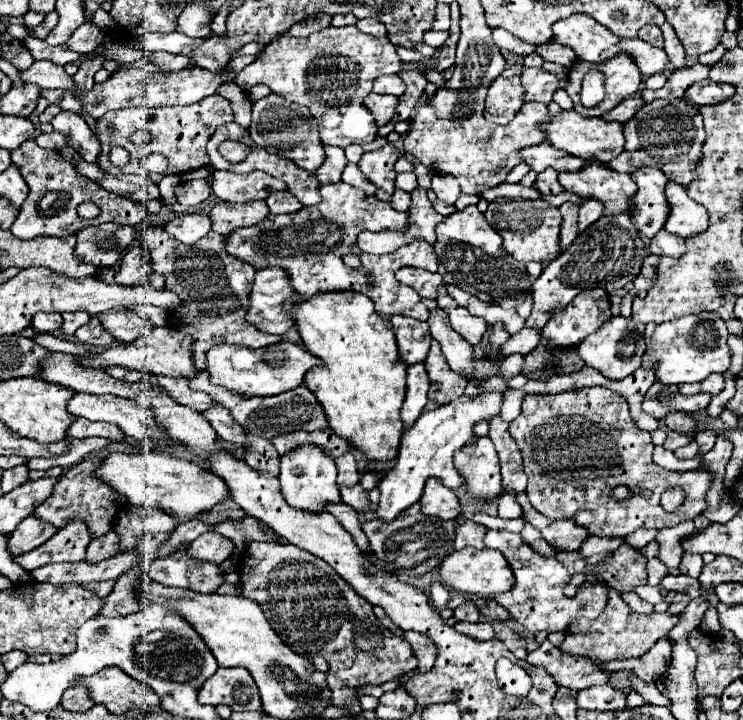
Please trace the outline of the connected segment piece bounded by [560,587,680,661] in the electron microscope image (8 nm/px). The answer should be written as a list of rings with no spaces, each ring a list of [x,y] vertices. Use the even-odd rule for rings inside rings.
[[[608,587],[608,605],[606,609],[596,617],[596,619],[574,619],[568,629],[566,637],[560,645],[564,653],[570,655],[590,655],[592,659],[602,659],[602,661],[612,661],[612,659],[632,659],[632,657],[642,657],[648,653],[654,643],[666,635],[674,623],[678,623],[680,617],[668,615],[668,613],[648,613],[640,615],[624,603],[622,595]]]

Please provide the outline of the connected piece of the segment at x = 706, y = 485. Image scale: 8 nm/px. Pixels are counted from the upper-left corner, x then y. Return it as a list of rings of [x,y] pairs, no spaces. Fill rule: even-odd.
[[[582,387],[570,389],[558,395],[526,395],[522,401],[521,413],[510,423],[510,433],[516,439],[522,459],[524,459],[524,473],[528,475],[528,489],[526,495],[532,507],[550,517],[550,519],[568,519],[574,517],[580,525],[584,525],[590,535],[596,537],[626,537],[638,527],[674,527],[682,521],[696,519],[700,513],[706,511],[706,491],[710,489],[714,477],[710,471],[686,471],[678,473],[678,481],[668,481],[670,471],[658,467],[652,461],[652,439],[648,431],[636,427],[630,417],[628,403],[618,393],[606,387]],[[618,485],[626,485],[632,489],[632,499],[628,501],[614,501],[612,489]],[[668,487],[682,487],[686,493],[686,501],[676,513],[666,513],[660,507],[660,495]],[[644,489],[650,489],[654,495],[650,499],[640,497]]]

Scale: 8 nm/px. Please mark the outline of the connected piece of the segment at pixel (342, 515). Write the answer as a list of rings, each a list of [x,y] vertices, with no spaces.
[[[332,503],[330,507],[326,507],[328,513],[332,513],[340,525],[354,537],[354,541],[358,543],[358,547],[364,551],[364,555],[370,559],[370,561],[376,561],[374,553],[368,551],[368,537],[364,535],[362,527],[360,527],[360,521],[358,521],[358,513],[352,509],[352,507],[346,507],[344,503]]]

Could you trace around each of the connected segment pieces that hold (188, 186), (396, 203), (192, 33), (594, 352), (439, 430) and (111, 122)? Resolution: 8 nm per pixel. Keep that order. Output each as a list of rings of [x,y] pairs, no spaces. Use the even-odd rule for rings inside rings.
[[[196,179],[196,181],[184,181],[176,187],[176,199],[184,207],[194,207],[200,205],[208,199],[212,193],[208,179]]]
[[[396,189],[394,195],[392,195],[390,205],[392,205],[396,211],[408,211],[408,209],[410,209],[410,195],[404,193],[404,191],[400,191],[400,189]]]
[[[200,1],[200,3],[192,3],[188,5],[180,19],[178,19],[178,25],[180,25],[180,31],[188,37],[210,37],[214,35],[212,29],[210,29],[210,23],[212,19],[216,17],[216,11],[208,5],[208,1]]]
[[[612,317],[608,323],[604,323],[604,327],[600,331],[588,335],[576,347],[576,351],[580,353],[580,357],[584,359],[584,363],[588,367],[600,371],[606,379],[624,379],[628,375],[632,375],[642,363],[642,355],[646,351],[644,325],[642,323],[634,323],[634,319]]]
[[[486,393],[486,395],[478,395],[474,399],[468,399],[462,395],[454,403],[442,405],[434,411],[424,411],[416,419],[416,423],[402,435],[396,465],[380,481],[380,487],[378,487],[380,503],[376,507],[376,519],[390,523],[404,509],[408,509],[410,505],[420,501],[424,485],[430,477],[436,477],[448,489],[458,489],[464,481],[462,481],[462,475],[454,469],[454,463],[452,463],[454,451],[464,447],[464,443],[468,443],[474,437],[472,427],[476,421],[480,421],[480,419],[488,421],[490,417],[500,413],[500,407],[502,407],[502,395]]]
[[[210,95],[194,105],[184,105],[184,107],[138,107],[138,109],[120,109],[120,111],[110,111],[106,113],[98,125],[96,125],[96,137],[102,143],[102,153],[100,153],[100,167],[112,175],[120,173],[138,173],[138,175],[150,175],[154,181],[160,181],[162,175],[158,173],[146,173],[140,167],[140,159],[148,153],[162,153],[168,159],[168,171],[166,173],[186,173],[192,169],[206,167],[210,163],[208,153],[206,153],[206,143],[214,135],[214,131],[220,125],[226,125],[232,121],[232,111],[230,111],[230,101],[220,97],[220,95]],[[138,129],[148,129],[152,133],[152,141],[146,147],[138,147],[128,141],[128,137],[138,131]],[[112,147],[124,147],[130,153],[130,161],[126,167],[114,167],[108,159]]]

